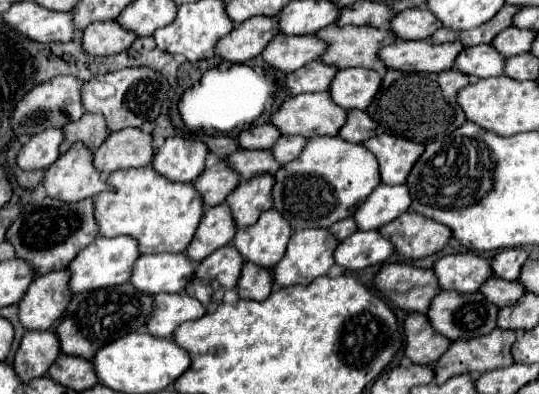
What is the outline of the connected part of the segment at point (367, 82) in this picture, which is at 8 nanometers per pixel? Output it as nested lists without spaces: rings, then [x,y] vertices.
[[[345,68],[339,70],[329,86],[331,100],[341,108],[365,110],[367,102],[375,98],[381,78],[375,70],[367,68]]]

